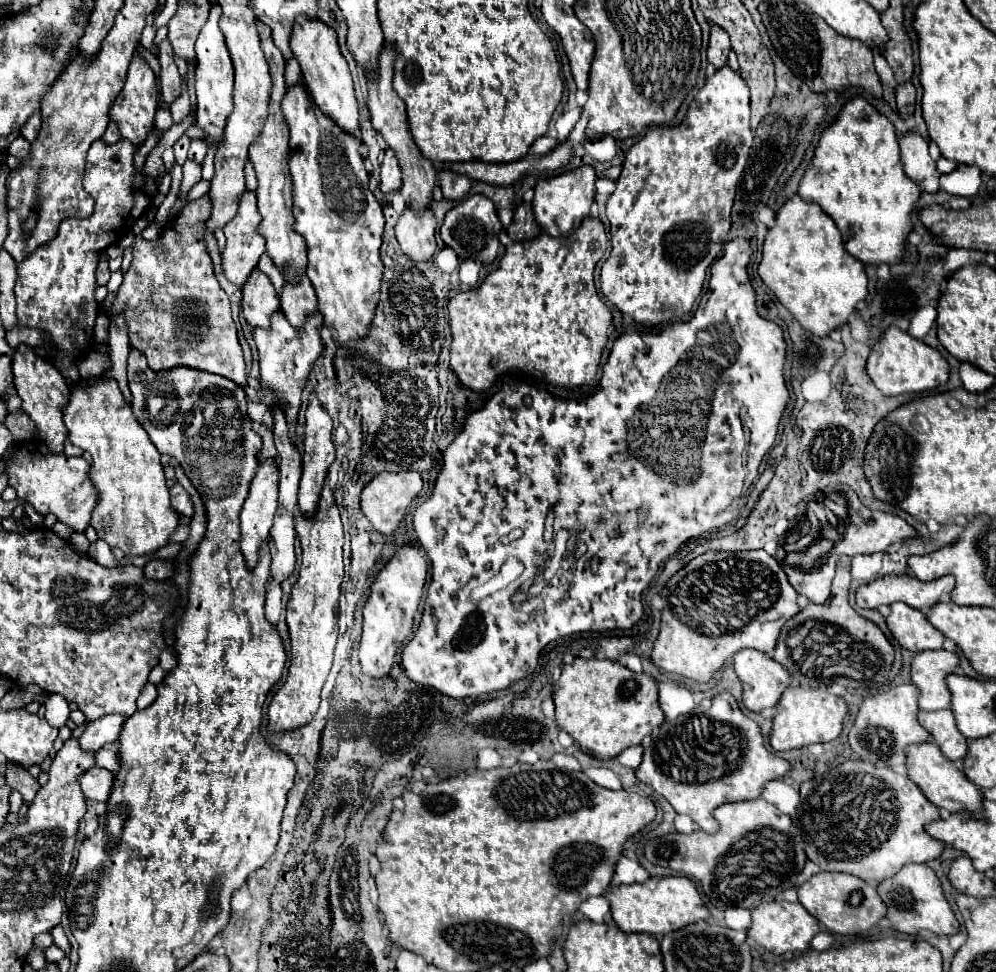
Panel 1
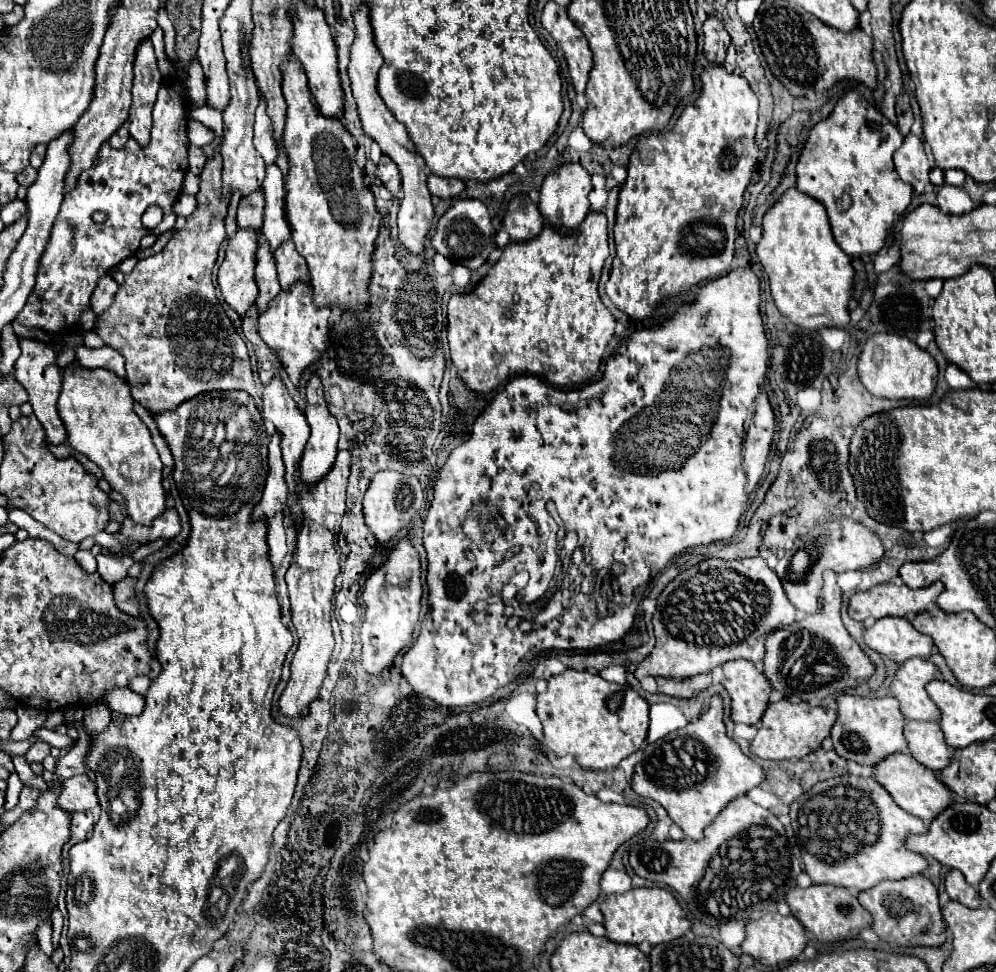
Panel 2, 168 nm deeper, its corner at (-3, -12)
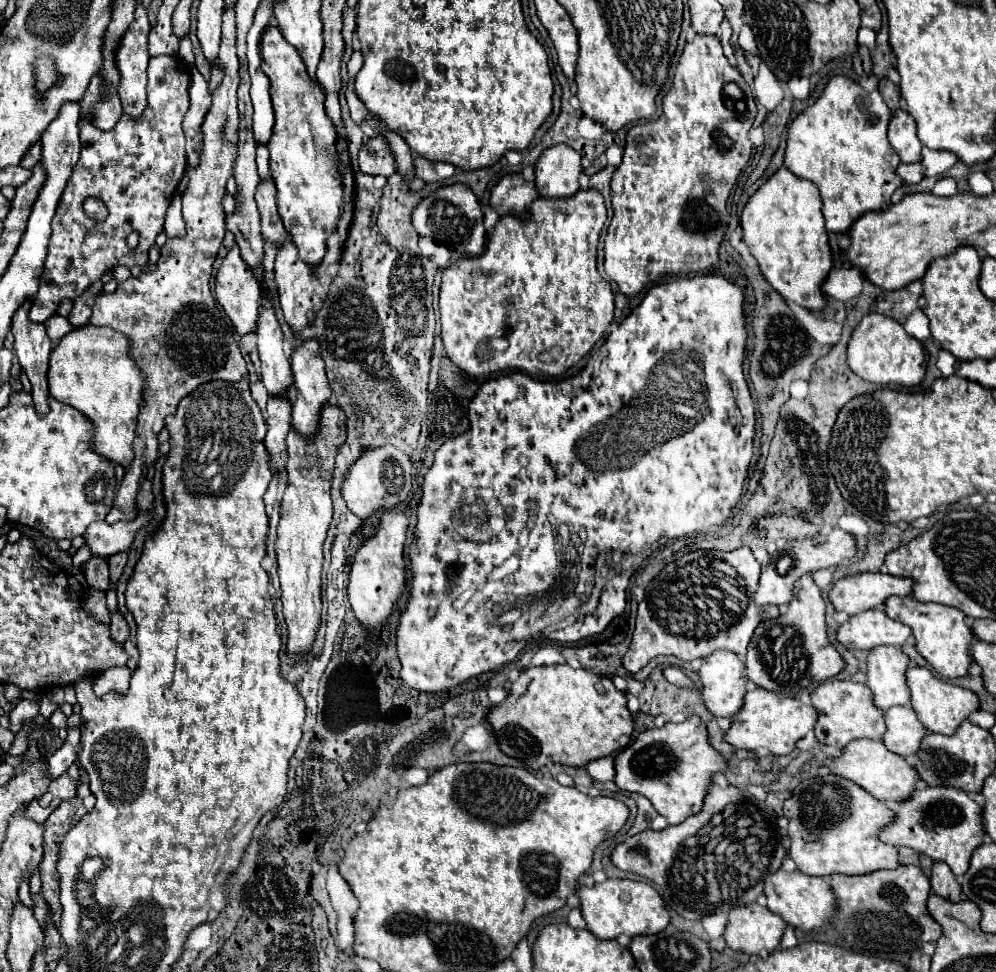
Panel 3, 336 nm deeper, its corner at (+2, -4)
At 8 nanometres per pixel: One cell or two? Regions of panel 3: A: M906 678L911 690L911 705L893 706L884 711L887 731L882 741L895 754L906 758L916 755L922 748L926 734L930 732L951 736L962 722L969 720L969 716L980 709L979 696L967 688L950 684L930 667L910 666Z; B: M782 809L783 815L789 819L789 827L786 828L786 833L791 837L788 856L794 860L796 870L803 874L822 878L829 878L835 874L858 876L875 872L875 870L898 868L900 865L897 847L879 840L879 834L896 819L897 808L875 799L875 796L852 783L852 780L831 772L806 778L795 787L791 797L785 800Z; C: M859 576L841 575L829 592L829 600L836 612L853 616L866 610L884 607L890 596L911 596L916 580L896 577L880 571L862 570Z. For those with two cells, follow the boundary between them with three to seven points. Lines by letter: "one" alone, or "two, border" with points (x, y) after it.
A: two, border (910, 705), (919, 722), (928, 732)
B: one
C: one

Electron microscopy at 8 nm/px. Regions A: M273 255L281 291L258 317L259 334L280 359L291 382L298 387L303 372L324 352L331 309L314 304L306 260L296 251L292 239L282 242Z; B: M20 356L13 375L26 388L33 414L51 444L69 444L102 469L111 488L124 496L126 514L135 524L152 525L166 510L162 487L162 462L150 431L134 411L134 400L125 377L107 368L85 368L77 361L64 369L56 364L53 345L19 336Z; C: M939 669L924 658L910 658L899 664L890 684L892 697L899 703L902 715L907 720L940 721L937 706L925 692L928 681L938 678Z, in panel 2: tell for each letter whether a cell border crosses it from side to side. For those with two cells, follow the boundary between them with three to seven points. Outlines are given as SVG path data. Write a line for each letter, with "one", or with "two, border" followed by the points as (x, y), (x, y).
A: two, border (308, 283), (297, 280), (289, 287), (281, 289)
B: two, border (61, 369), (61, 383), (56, 409), (65, 428), (66, 441)
C: one

